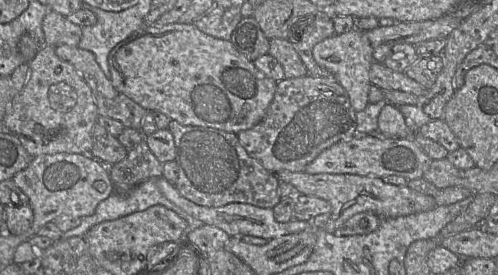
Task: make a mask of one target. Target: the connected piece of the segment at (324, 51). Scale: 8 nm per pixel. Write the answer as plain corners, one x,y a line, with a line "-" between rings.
354,28
340,35
334,34
313,47
314,60
320,67
330,72
332,77
346,90
356,112
364,110
369,104
370,69
374,60
373,49
366,32

